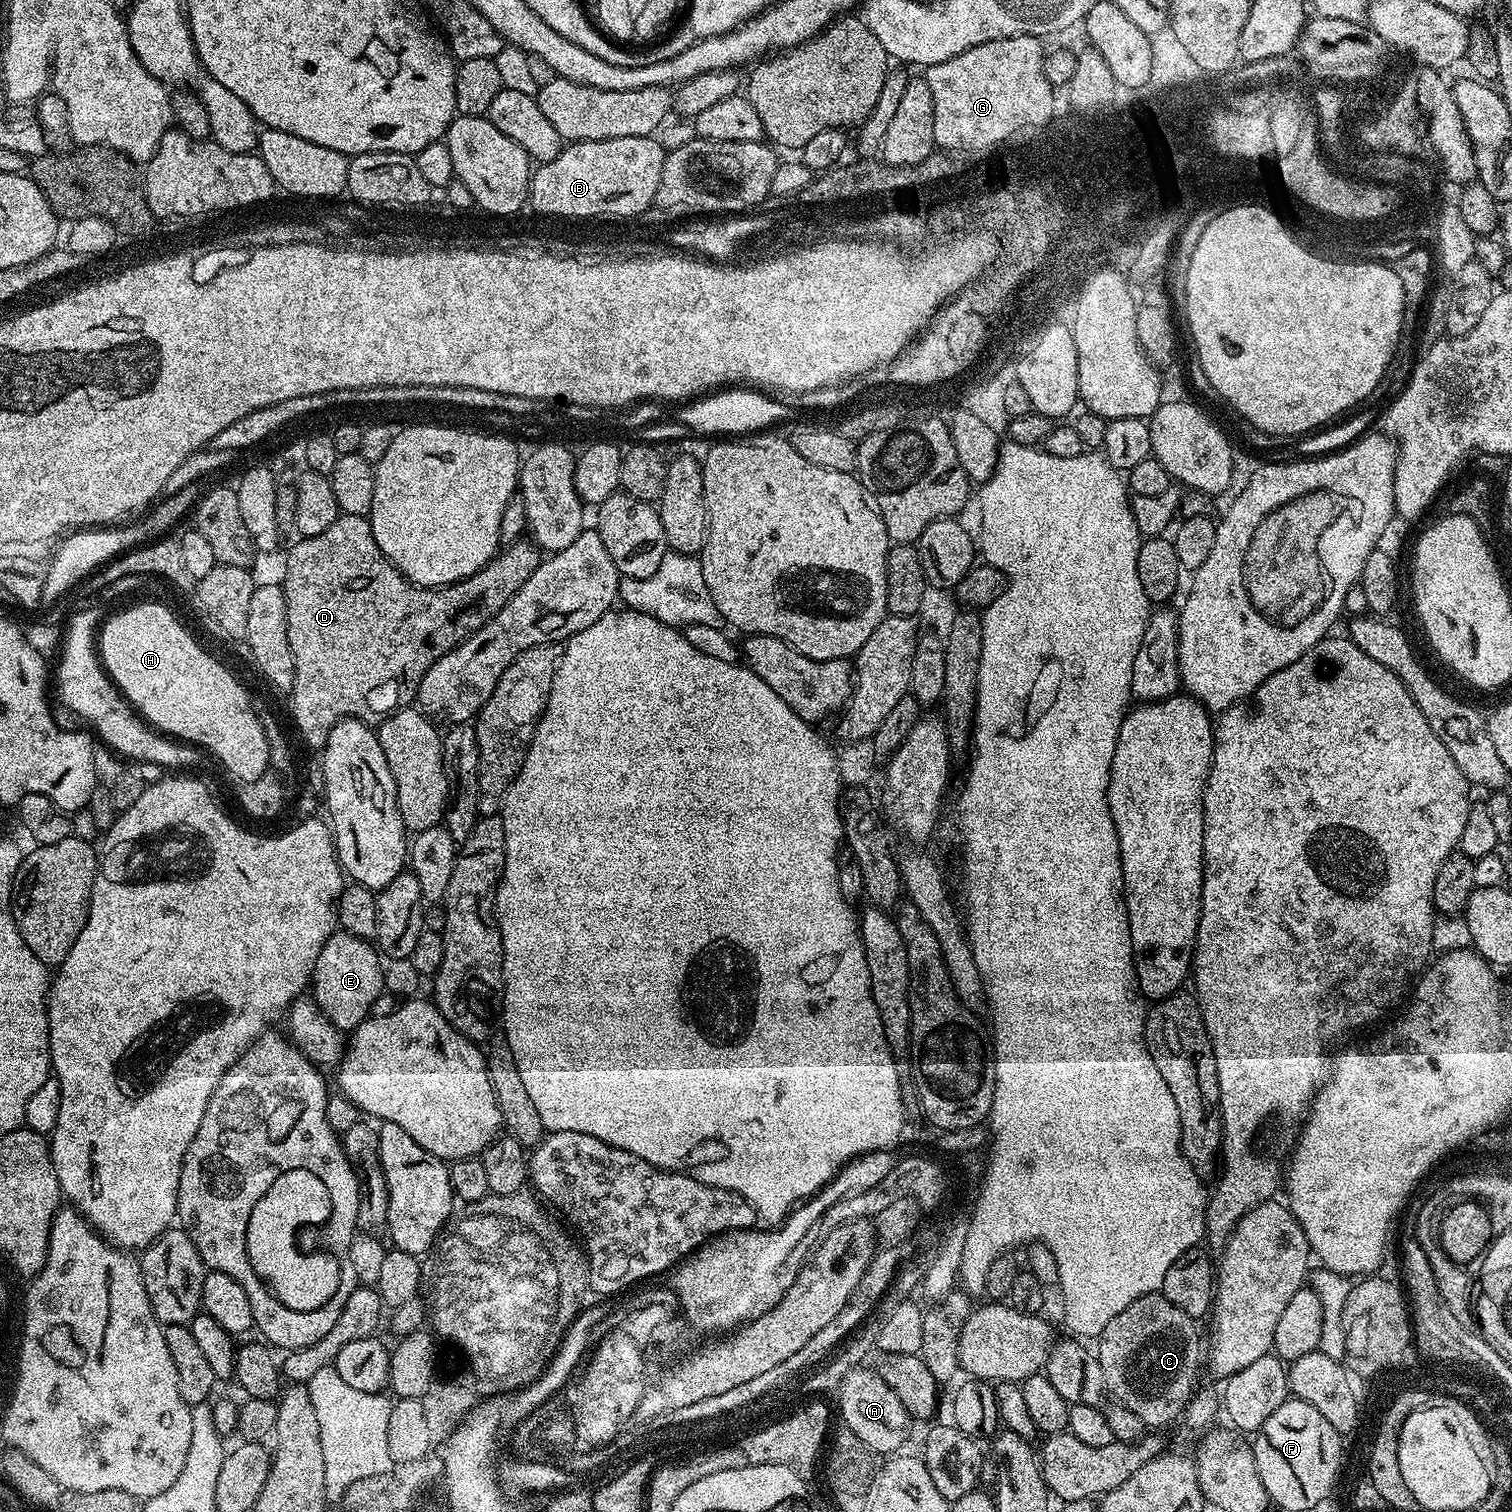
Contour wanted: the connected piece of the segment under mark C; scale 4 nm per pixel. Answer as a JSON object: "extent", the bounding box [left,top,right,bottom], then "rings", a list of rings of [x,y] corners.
{"extent":[1098,1291,1202,1430],"rings":[[[1159,1291],[1140,1296],[1126,1310],[1122,1310],[1115,1318],[1110,1318],[1110,1326],[1102,1330],[1098,1337],[1100,1352],[1098,1359],[1104,1375],[1104,1386],[1109,1393],[1112,1392],[1117,1401],[1125,1404],[1142,1422],[1152,1430],[1160,1430],[1163,1424],[1171,1420],[1179,1421],[1182,1413],[1188,1406],[1188,1401],[1194,1395],[1196,1384],[1196,1371],[1202,1368],[1202,1340],[1200,1332],[1196,1329],[1197,1321],[1190,1314],[1178,1310],[1174,1302],[1170,1302]]]}

